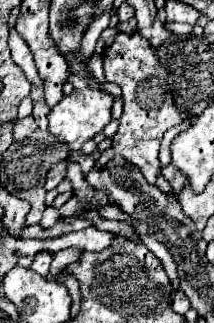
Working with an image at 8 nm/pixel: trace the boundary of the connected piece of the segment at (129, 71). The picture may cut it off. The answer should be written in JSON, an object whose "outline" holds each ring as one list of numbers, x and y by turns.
{"outline":[[139,32,133,34,117,34,115,42,103,52,103,68,107,82,121,84,123,88,123,116,119,122,119,132,113,138,113,148,101,152,96,160,96,165,105,166,111,158,121,154,128,162,139,166,139,170,149,184,157,182,159,176,159,144,163,140,163,134,189,120,191,116,185,110,177,110,169,88,167,88,167,70,159,64,157,52,149,44,147,38,143,38]]}

